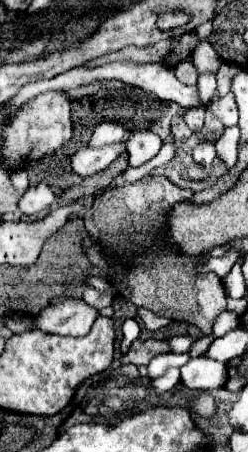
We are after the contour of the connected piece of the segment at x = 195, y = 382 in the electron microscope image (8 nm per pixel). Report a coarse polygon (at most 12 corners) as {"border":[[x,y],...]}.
{"border":[[207,357],[181,367],[181,383],[213,391],[227,383],[227,367]]}

